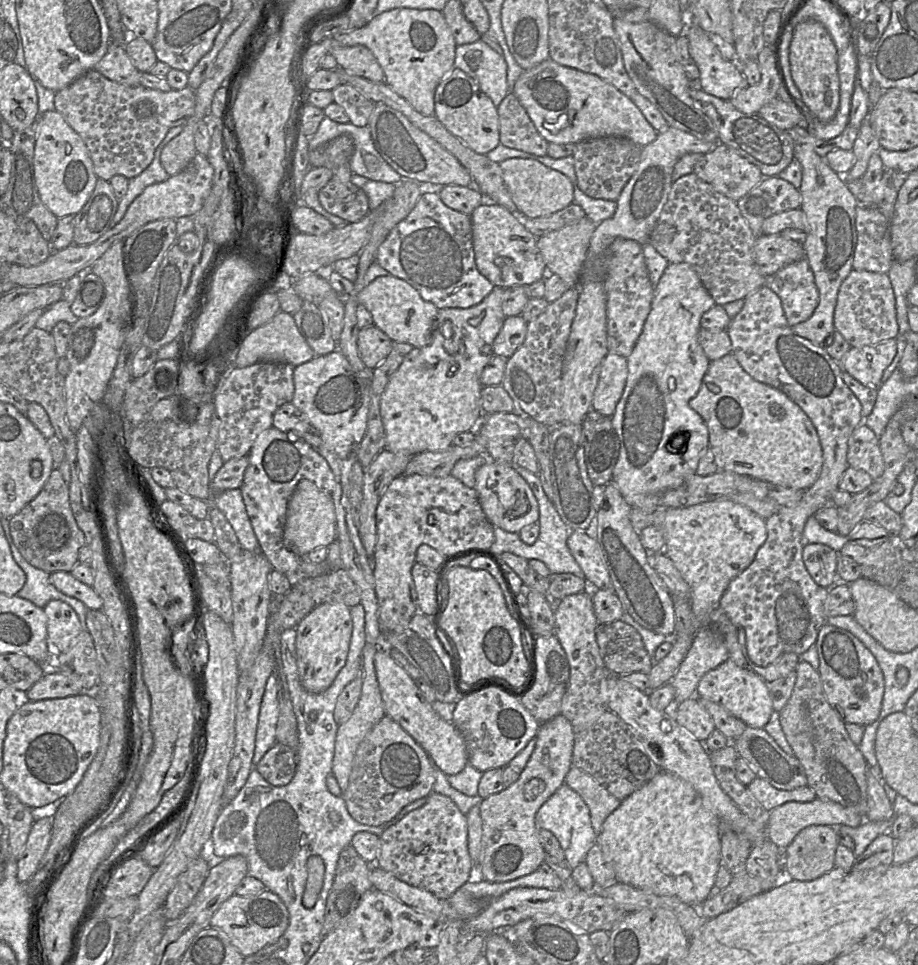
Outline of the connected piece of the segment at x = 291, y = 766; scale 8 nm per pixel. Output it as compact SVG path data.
M276 742L255 766L262 777L273 786L286 786L297 767L297 749Z

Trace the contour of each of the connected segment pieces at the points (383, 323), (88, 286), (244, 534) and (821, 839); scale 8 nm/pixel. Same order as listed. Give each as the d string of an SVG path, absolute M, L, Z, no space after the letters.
M392 275L377 277L361 291L357 291L355 298L358 304L365 306L371 313L374 326L383 331L393 343L407 343L414 348L421 348L430 342L439 309L431 302L423 300L419 292L405 280Z
M88 273L81 281L71 311L78 318L94 314L105 299L105 287L100 277Z
M240 489L226 490L212 495L211 502L208 503L210 506L216 506L225 515L244 551L261 552Z
M811 825L798 833L782 850L785 878L812 881L835 867L835 852L839 845L836 827Z

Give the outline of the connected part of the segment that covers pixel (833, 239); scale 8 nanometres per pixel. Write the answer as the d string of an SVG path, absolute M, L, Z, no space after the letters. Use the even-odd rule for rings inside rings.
M795 144L794 159L797 159L802 167L800 208L805 213L809 225L803 246L805 258L813 271L819 291L819 304L808 320L793 326L792 329L798 336L808 339L813 344L824 346L827 337L835 330L834 312L839 288L853 270L853 256L857 244L857 202L846 184L810 144Z

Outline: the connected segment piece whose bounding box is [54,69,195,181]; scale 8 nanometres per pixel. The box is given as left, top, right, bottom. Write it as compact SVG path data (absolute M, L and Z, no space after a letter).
M93 69L67 87L57 91L54 96L54 107L83 139L97 178L108 181L114 175L122 175L129 179L145 170L152 162L155 150L168 130L176 126L184 126L193 115L195 94L188 86L181 90L168 92L148 89L143 86L127 86L109 80Z

